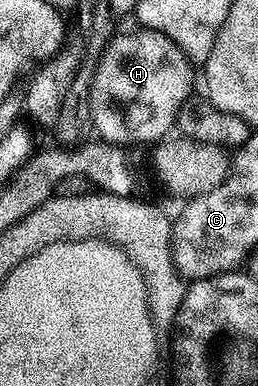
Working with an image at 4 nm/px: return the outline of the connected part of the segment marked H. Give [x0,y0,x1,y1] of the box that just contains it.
[91,28,195,148]

